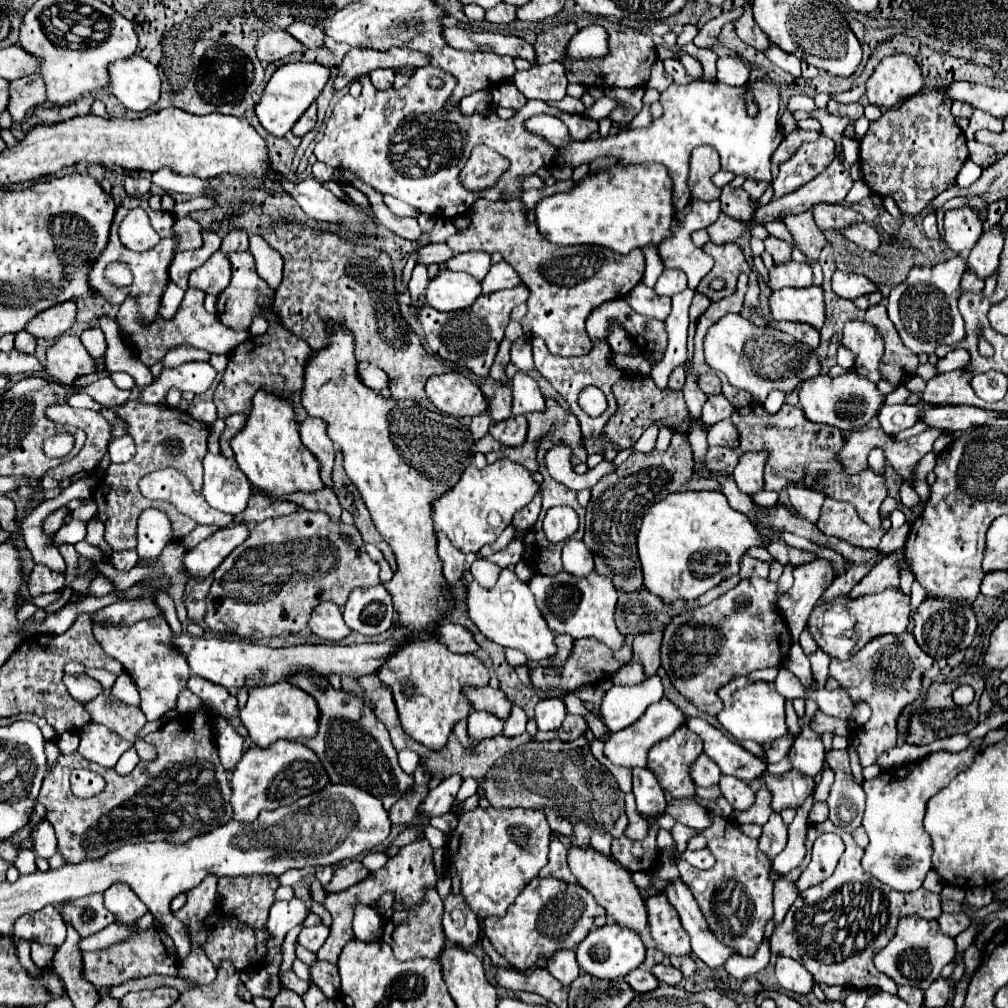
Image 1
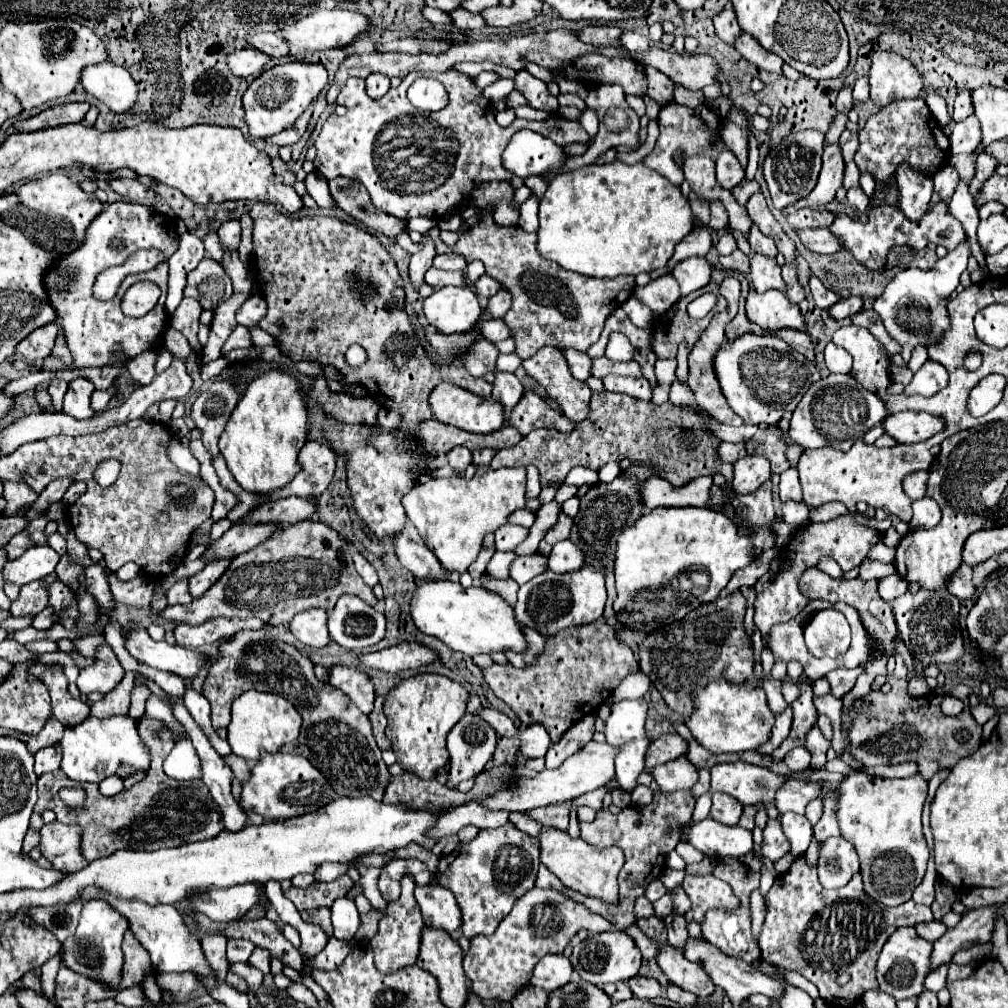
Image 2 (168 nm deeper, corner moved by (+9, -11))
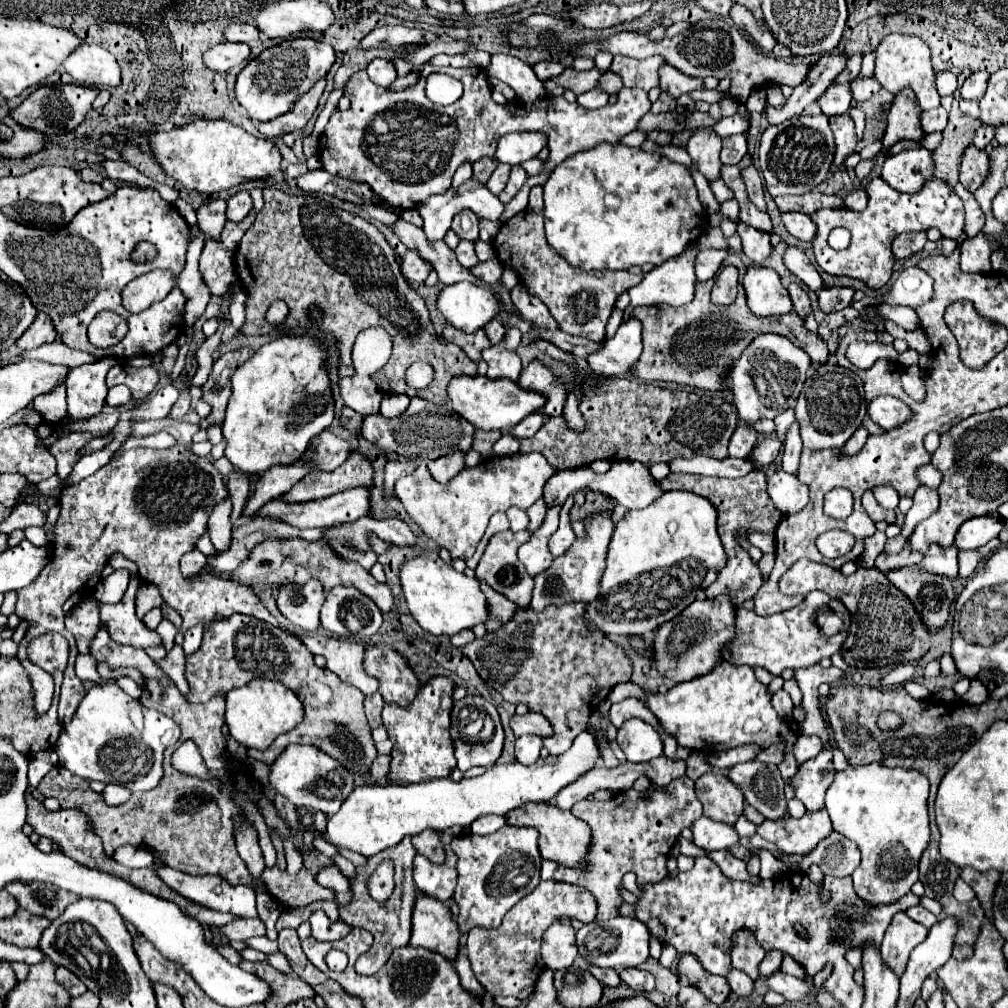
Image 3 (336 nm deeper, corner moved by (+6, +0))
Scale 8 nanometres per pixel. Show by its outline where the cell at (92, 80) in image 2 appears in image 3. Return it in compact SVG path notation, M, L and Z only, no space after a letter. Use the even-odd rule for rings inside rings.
M82 42L72 54L68 54L62 68L74 78L74 82L84 86L100 88L120 84L120 66L116 58L96 44Z

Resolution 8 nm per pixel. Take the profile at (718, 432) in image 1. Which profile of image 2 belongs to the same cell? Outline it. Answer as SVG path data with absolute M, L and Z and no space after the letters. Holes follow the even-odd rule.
M725 441L719 445L717 453L719 453L721 461L725 461L725 463L735 463L737 459L741 459L741 457L747 455L743 443L725 443Z

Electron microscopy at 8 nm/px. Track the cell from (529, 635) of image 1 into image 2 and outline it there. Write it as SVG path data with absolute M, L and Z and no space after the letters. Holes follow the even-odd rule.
M449 579L427 581L411 599L411 615L419 631L441 639L451 649L469 657L505 651L523 653L527 649L527 641L521 625L515 619L513 607L499 593L493 593L485 587L471 585L469 589L463 589L461 583L453 583Z

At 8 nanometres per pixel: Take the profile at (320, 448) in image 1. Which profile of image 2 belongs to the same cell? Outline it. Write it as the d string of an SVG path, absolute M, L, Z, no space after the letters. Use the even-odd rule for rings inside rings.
M307 441L299 451L299 465L301 465L301 471L289 485L269 493L273 501L291 497L291 495L319 497L327 489L335 473L335 453L325 443Z

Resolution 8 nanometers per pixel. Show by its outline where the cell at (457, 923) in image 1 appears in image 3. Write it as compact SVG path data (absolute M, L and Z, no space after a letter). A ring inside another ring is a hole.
M422 854L414 858L414 884L422 894L448 902L456 888L456 870L446 864L428 862Z

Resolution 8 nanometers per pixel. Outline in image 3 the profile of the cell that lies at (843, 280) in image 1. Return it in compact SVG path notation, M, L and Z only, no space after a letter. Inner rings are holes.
M788 246L784 252L784 266L796 276L800 278L810 290L820 290L822 288L822 278L818 274L818 270L808 262L806 254L802 250L798 250L796 246Z

